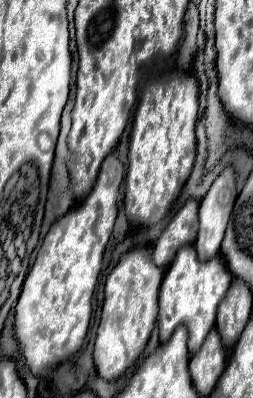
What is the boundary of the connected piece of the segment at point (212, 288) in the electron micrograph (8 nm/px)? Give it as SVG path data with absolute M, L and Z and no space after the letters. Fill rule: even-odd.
M182 246L172 266L168 266L160 286L160 312L158 312L160 342L168 342L176 326L182 324L188 328L188 352L194 354L196 350L200 350L204 338L214 328L218 302L224 298L230 282L232 274L228 272L220 256L210 258L208 262L200 262L194 246Z

